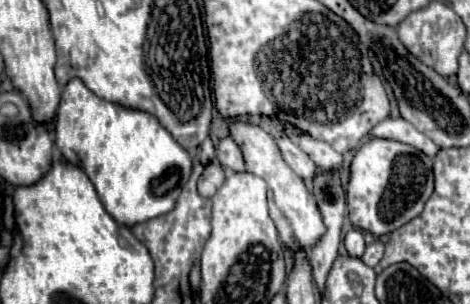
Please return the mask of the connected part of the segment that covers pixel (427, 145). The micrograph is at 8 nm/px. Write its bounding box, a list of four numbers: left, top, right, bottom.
[367,118,437,156]

